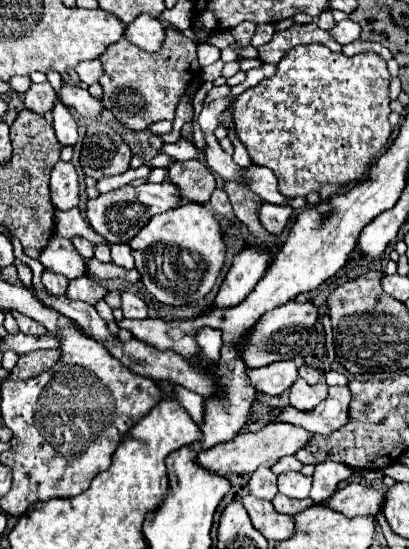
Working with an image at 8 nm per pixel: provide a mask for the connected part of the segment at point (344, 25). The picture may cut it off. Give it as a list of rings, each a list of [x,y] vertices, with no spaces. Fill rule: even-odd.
[[[345,18],[343,22],[339,22],[333,30],[329,30],[329,34],[339,42],[339,44],[351,44],[351,42],[355,42],[357,38],[359,38],[359,34],[361,34],[361,26],[359,24],[355,24],[353,20],[349,20],[349,18]]]

